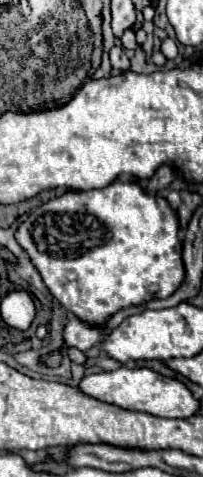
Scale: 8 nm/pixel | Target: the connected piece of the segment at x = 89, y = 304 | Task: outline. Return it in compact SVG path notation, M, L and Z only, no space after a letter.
M112 182L110 186L106 188L100 188L100 190L88 190L88 192L68 192L60 198L52 198L48 200L46 204L38 206L36 210L30 212L28 220L20 224L18 232L16 232L16 240L18 244L28 252L30 260L34 262L34 266L38 268L38 272L42 274L42 280L46 284L46 288L52 292L52 296L68 310L72 312L78 320L90 324L90 326L96 326L96 328L104 328L108 318L120 310L126 310L130 306L140 306L140 304L146 304L150 300L156 300L156 298L168 298L170 294L176 292L176 288L184 282L184 264L182 264L182 242L178 238L178 216L176 212L170 208L170 204L164 200L164 198L156 198L156 196L148 196L138 184L132 184L132 182Z

